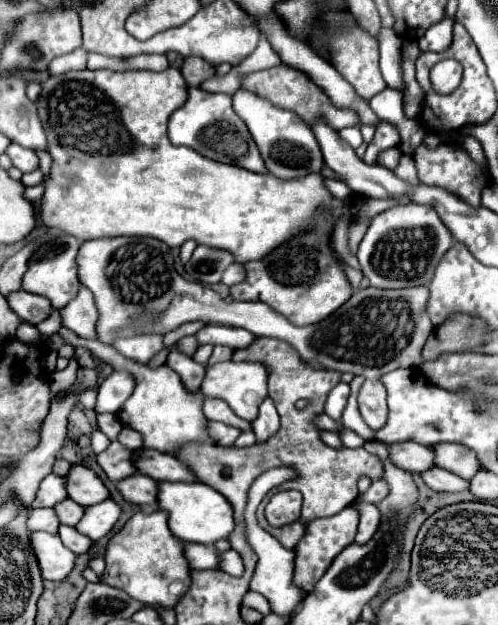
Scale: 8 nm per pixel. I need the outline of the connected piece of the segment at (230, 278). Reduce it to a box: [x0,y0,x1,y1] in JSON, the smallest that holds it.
[222,264,244,286]

